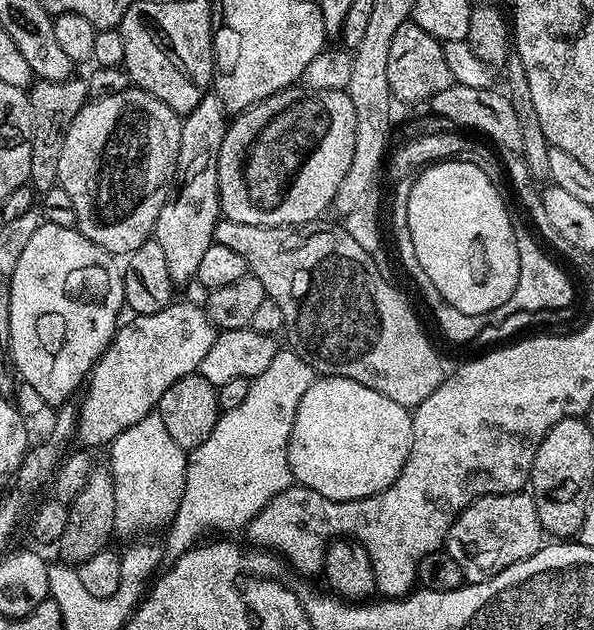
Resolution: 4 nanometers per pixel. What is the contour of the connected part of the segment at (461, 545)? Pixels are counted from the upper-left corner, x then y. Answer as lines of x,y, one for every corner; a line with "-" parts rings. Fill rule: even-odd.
529,493
485,494
460,512
444,543
445,553
460,564
467,583
487,582
512,564
535,554
544,544
544,531

